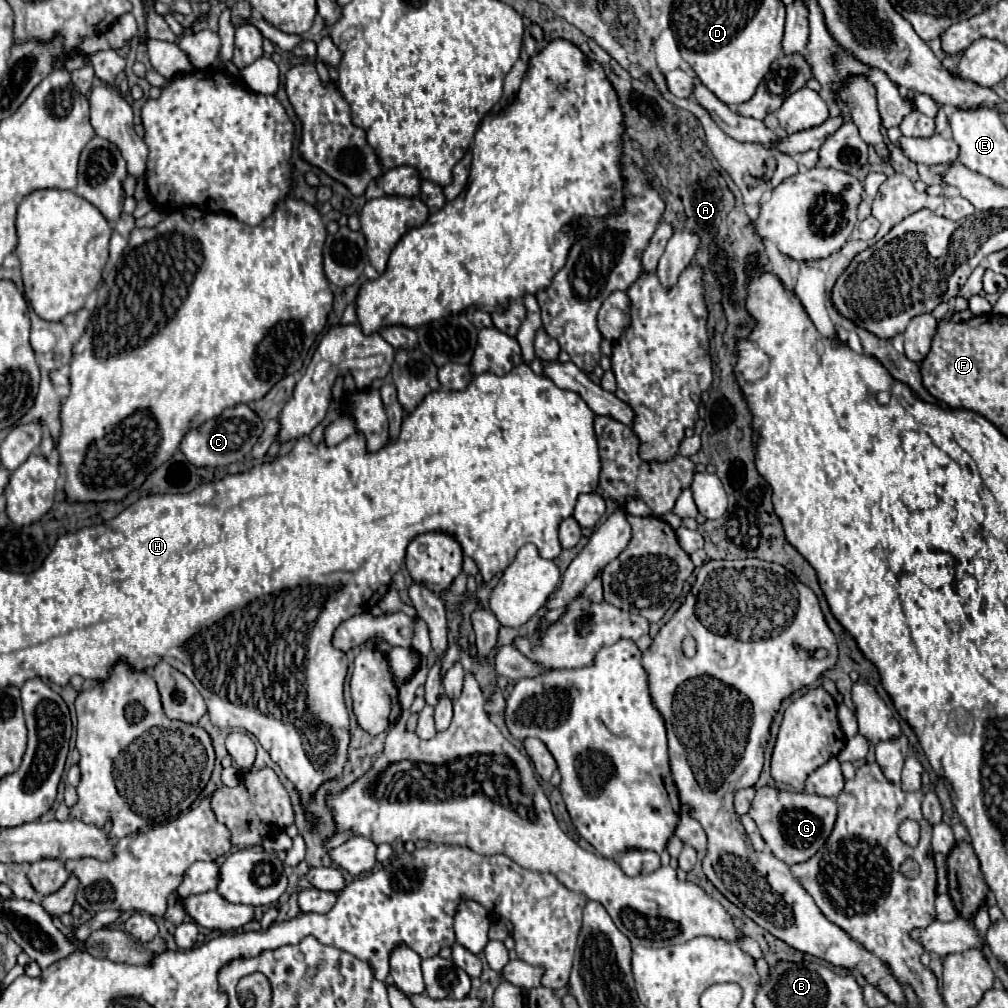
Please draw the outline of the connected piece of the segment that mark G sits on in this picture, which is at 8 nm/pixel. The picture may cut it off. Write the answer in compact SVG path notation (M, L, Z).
M762 787L750 807L750 817L756 821L760 835L764 837L770 851L786 865L802 863L810 859L828 839L836 821L836 801L822 795L788 793L774 787Z

